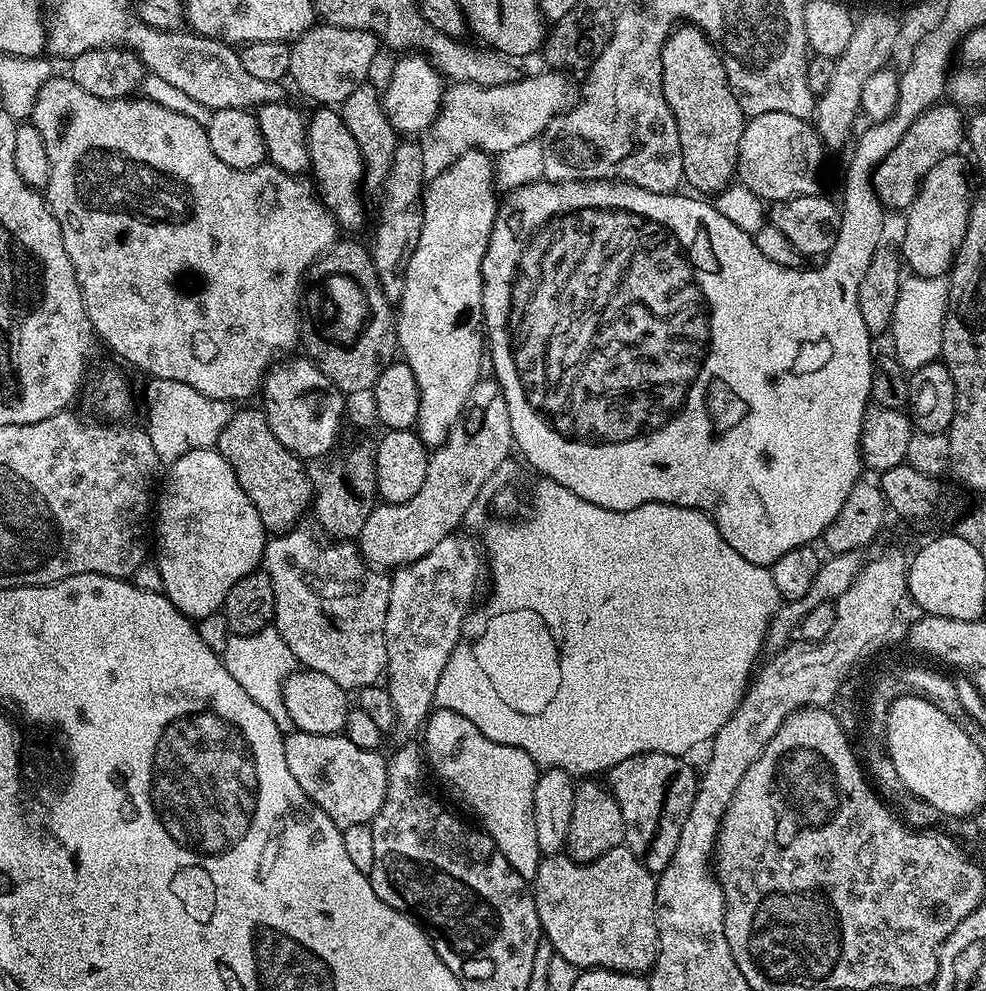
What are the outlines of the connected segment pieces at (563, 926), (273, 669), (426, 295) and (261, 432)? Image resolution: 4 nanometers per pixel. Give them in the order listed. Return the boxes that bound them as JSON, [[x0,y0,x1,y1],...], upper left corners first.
[[534,846,660,974],[222,627,298,734],[395,150,498,450],[215,406,314,533]]

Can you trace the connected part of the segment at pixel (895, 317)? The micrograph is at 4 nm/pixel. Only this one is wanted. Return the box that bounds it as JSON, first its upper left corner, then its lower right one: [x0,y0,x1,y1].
[892,275,948,369]

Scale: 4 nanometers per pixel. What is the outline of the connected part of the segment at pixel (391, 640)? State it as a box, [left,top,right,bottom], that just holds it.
[386,534,486,732]

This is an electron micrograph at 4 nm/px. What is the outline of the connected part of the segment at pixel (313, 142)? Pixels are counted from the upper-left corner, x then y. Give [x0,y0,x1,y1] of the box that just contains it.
[306,106,364,232]

